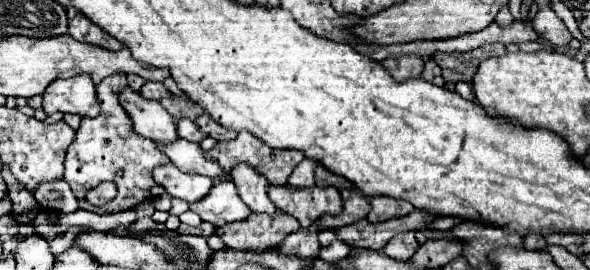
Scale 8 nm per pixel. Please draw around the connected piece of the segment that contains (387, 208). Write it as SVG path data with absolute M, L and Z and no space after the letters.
M374 197L374 199L370 199L370 205L372 205L372 211L366 217L370 223L382 223L388 219L404 217L414 211L414 207L410 203L396 201L392 197Z

